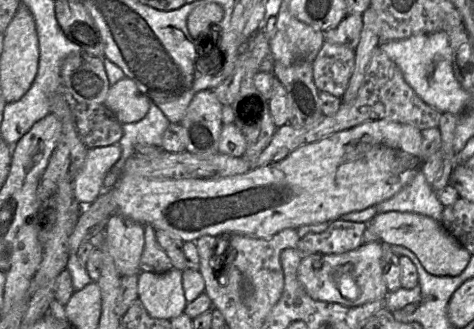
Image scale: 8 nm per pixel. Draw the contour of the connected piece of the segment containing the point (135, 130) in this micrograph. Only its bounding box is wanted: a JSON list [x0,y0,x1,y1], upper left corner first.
[104,102,169,190]

